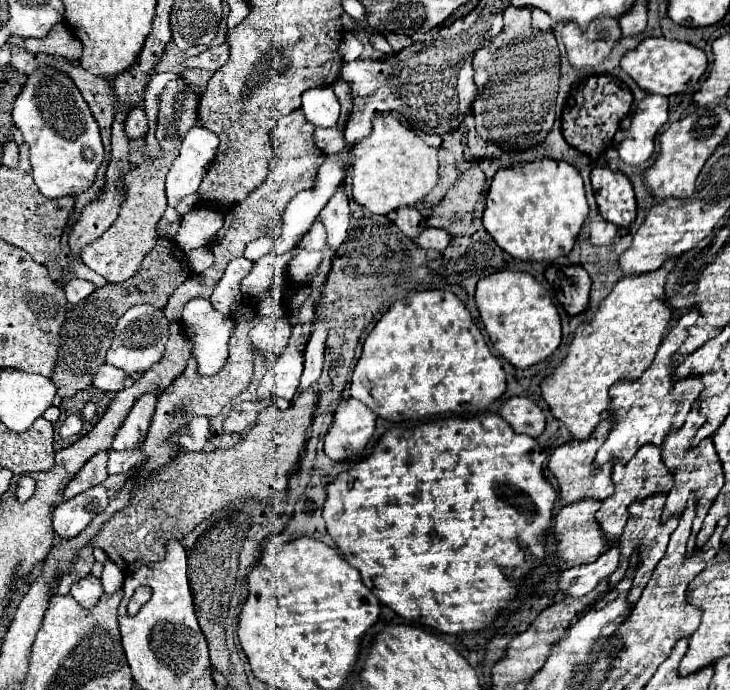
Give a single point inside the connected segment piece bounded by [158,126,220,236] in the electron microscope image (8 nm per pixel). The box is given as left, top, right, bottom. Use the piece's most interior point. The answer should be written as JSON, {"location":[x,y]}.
{"location":[199,147]}

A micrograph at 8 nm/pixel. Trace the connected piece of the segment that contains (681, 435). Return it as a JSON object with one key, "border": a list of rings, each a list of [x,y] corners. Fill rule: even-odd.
{"border":[[[694,404],[694,408],[688,414],[686,424],[678,432],[670,434],[666,442],[662,444],[662,460],[666,462],[670,472],[674,472],[682,464],[682,460],[688,456],[690,442],[698,428],[700,428],[700,412],[698,412],[698,406]]]}

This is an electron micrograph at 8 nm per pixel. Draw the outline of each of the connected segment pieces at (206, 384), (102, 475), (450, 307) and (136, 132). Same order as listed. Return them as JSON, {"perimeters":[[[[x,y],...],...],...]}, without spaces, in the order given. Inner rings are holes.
{"perimeters":[[[[254,316],[248,322],[236,324],[236,330],[230,338],[230,358],[228,358],[226,366],[216,376],[212,376],[212,378],[198,376],[196,362],[194,362],[194,358],[190,358],[186,370],[158,396],[158,404],[156,404],[156,412],[154,412],[154,418],[152,418],[152,424],[150,424],[150,432],[144,440],[146,462],[144,462],[142,470],[136,472],[130,480],[146,478],[152,470],[156,470],[158,466],[164,466],[166,462],[170,462],[176,456],[178,446],[170,444],[168,436],[174,434],[176,430],[180,430],[182,426],[186,426],[192,416],[206,416],[206,418],[216,416],[216,414],[222,412],[222,408],[226,404],[232,402],[232,398],[236,398],[240,392],[244,392],[248,388],[248,384],[252,380],[252,370],[254,370],[252,366],[254,366],[254,354],[256,354],[254,346],[248,340],[248,332],[256,324],[256,318],[258,316]]],[[[108,452],[94,454],[94,458],[90,458],[90,462],[86,462],[82,470],[78,470],[74,480],[68,482],[68,486],[64,488],[64,498],[74,498],[76,494],[88,490],[90,486],[102,484],[108,478],[106,462],[108,462]]],[[[418,290],[390,304],[390,310],[386,310],[386,314],[376,322],[364,342],[350,386],[350,394],[354,398],[390,422],[418,420],[446,412],[456,416],[468,416],[468,410],[472,414],[484,412],[504,394],[504,390],[506,374],[500,360],[490,352],[464,302],[448,290]]],[[[132,108],[128,112],[128,118],[124,122],[126,134],[130,140],[142,140],[148,134],[148,122],[146,122],[146,112],[142,108]]]]}

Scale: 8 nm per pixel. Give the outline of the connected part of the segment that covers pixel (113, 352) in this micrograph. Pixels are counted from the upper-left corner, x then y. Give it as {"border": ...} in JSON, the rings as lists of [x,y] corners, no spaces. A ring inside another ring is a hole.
{"border":[[[150,304],[132,306],[124,316],[120,316],[114,328],[114,340],[106,354],[106,362],[126,370],[130,376],[136,372],[144,372],[162,358],[166,340],[168,340],[168,320],[164,312],[156,310]]]}

